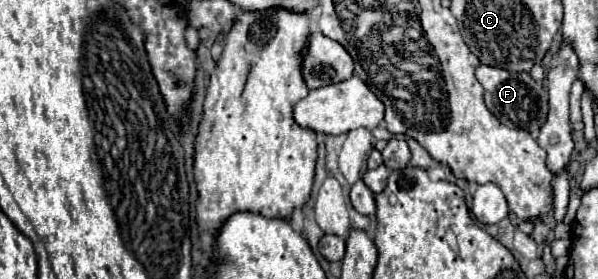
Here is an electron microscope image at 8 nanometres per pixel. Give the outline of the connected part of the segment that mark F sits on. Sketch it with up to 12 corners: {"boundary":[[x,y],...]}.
{"boundary":[[476,70],[486,106],[534,138],[548,118],[548,92],[528,72]]}

